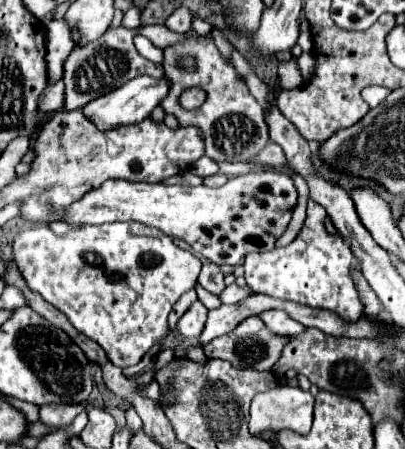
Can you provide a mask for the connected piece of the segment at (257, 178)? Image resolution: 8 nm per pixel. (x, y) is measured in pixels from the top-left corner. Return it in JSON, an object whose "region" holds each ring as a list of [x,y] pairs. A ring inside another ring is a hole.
{"region":[[[258,171],[232,177],[226,185],[212,189],[206,185],[184,187],[184,185],[164,185],[164,183],[132,183],[122,179],[108,179],[100,187],[88,191],[82,199],[66,207],[64,223],[68,225],[100,225],[108,221],[138,221],[150,227],[158,227],[162,233],[186,241],[196,253],[204,255],[208,261],[220,267],[234,267],[252,251],[274,249],[276,239],[286,231],[292,211],[296,207],[298,193],[292,179],[280,171]]]}

